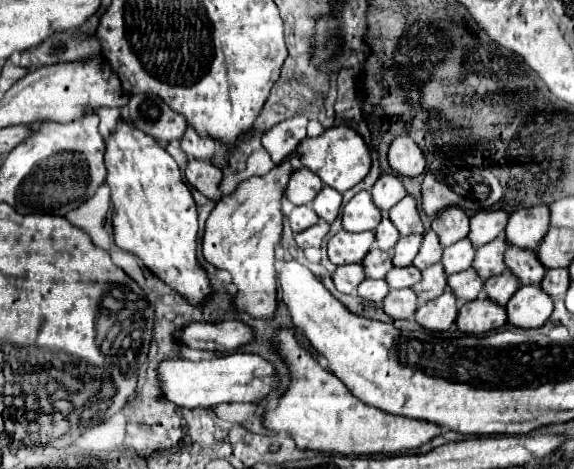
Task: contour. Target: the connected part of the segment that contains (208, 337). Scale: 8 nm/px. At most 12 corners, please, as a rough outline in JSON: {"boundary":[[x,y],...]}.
{"boundary":[[238,319],[190,323],[178,333],[194,349],[238,351],[254,331]]}

